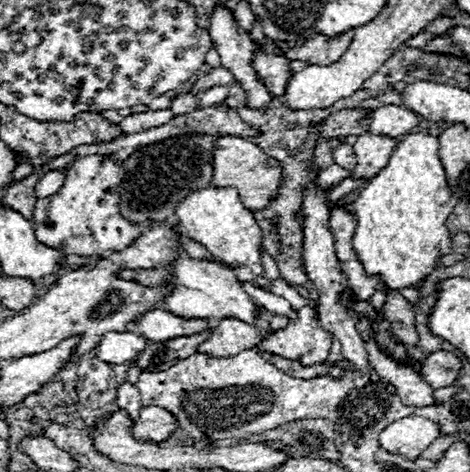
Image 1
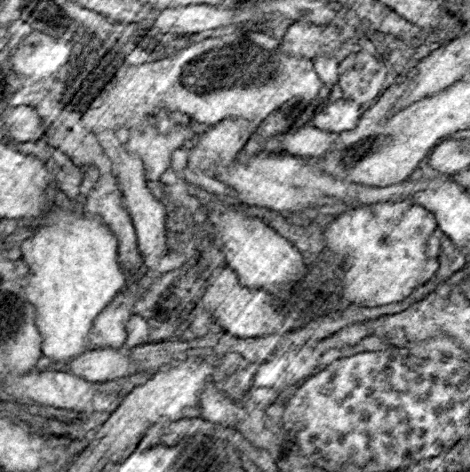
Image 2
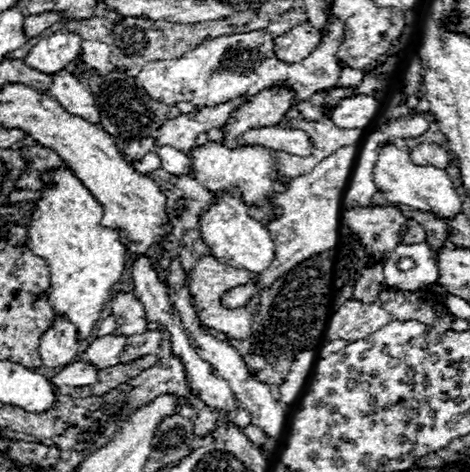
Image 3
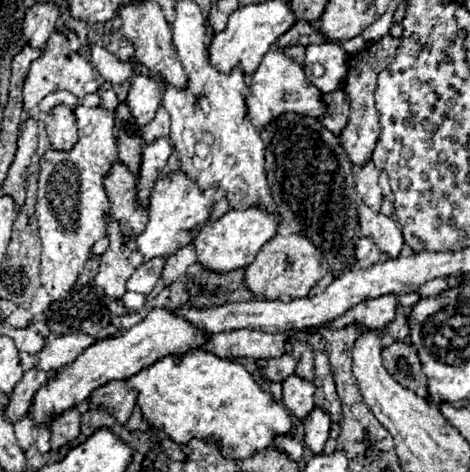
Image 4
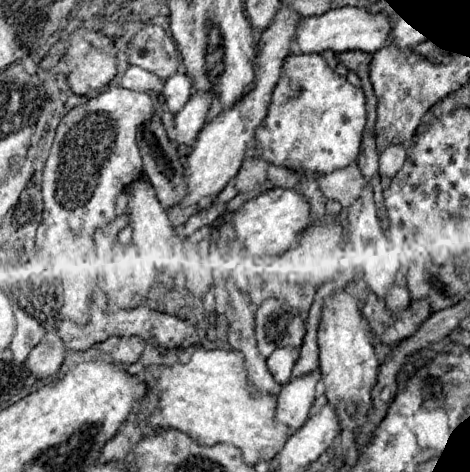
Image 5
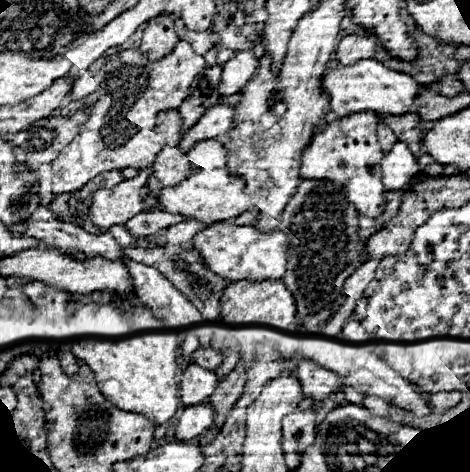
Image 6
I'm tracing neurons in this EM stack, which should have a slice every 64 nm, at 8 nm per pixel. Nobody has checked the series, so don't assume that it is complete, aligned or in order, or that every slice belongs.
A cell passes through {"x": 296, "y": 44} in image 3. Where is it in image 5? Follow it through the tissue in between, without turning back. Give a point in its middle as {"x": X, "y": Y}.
{"x": 90, "y": 57}

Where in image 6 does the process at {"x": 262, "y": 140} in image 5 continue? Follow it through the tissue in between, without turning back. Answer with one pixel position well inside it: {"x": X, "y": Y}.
{"x": 349, "y": 152}

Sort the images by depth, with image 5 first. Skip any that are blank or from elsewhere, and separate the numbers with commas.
5, 2, 1, 6, 4, 3

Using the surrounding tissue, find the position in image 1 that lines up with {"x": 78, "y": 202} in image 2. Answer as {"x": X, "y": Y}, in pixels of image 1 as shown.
{"x": 388, "y": 285}

